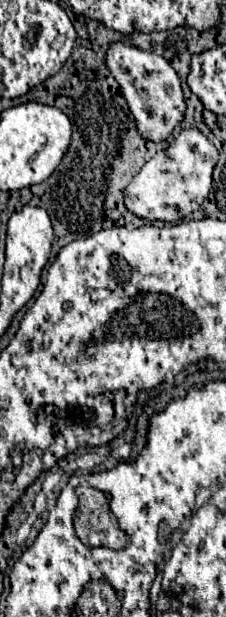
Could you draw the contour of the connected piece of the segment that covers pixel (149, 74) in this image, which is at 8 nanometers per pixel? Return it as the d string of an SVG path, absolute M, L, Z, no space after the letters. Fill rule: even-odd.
M113 42L109 44L105 52L105 64L113 78L119 82L129 108L135 116L137 128L143 138L161 142L167 138L167 134L181 122L183 112L185 112L185 100L183 100L183 90L179 76L171 68L171 64L153 52L139 50L135 46L123 44L123 42Z

